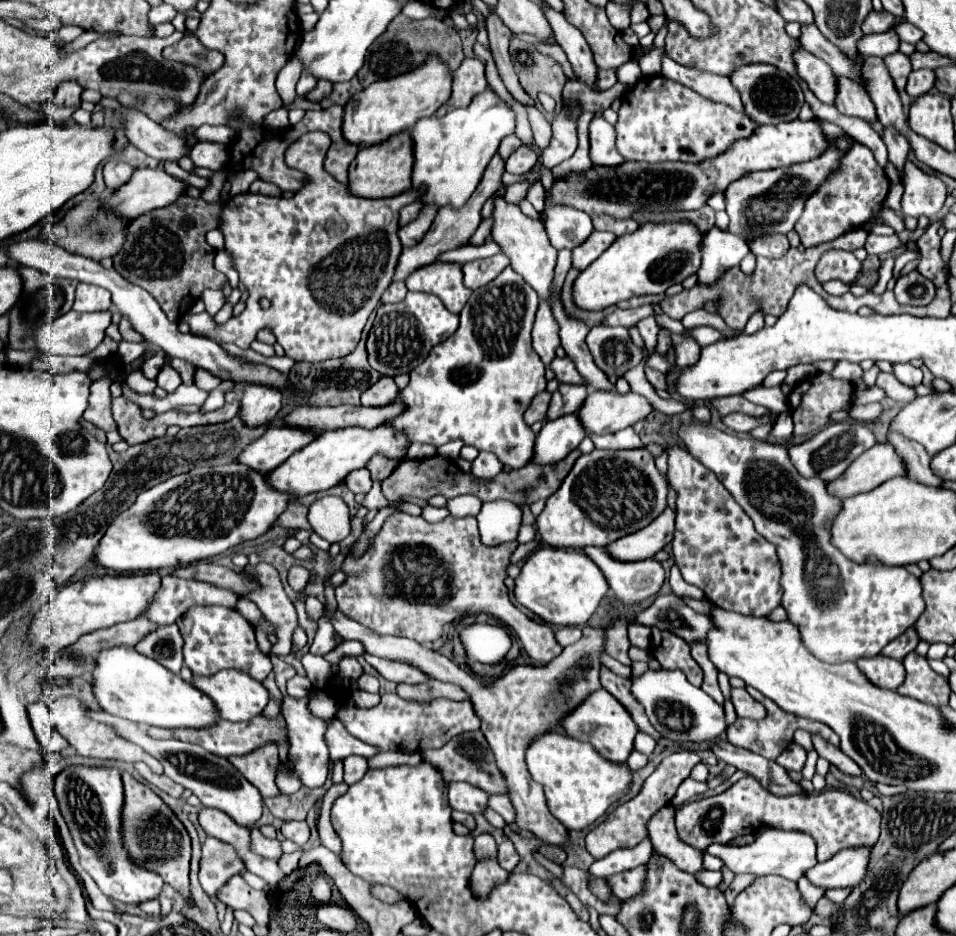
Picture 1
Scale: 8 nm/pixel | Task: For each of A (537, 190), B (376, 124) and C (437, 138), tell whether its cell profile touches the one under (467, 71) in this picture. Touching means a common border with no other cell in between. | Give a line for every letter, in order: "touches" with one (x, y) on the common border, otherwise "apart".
A: apart
B: touches (451, 87)
C: touches (471, 100)

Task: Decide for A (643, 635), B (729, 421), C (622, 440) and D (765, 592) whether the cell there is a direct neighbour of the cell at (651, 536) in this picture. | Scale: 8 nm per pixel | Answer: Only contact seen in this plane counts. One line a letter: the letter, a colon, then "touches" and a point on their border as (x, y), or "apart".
A: apart
B: apart
C: apart
D: touches (674, 527)

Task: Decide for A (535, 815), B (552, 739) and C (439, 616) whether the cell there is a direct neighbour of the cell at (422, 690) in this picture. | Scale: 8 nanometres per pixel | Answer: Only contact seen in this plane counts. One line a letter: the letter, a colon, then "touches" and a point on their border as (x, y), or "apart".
A: touches (452, 683)
B: apart
C: apart

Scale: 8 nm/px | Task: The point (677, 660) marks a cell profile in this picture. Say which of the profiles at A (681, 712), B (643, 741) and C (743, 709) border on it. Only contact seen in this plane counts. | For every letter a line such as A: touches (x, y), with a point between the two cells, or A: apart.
A: touches (683, 673)
B: apart
C: apart

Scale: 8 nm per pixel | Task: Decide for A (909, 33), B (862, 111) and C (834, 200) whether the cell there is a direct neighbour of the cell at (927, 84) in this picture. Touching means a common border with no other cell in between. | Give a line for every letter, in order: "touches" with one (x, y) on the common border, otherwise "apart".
A: apart
B: apart
C: apart

